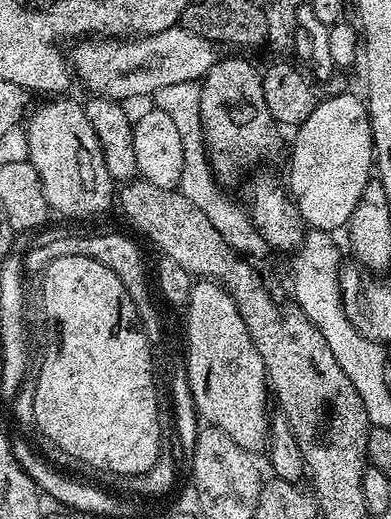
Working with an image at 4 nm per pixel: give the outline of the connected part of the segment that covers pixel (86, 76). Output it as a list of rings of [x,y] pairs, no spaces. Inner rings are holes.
[[[182,24],[173,28],[165,28],[165,32],[156,34],[144,34],[129,38],[96,38],[79,40],[69,50],[69,62],[73,67],[76,79],[83,81],[83,86],[92,95],[101,98],[113,98],[116,100],[128,100],[127,98],[143,98],[153,96],[161,88],[169,88],[169,84],[185,84],[186,82],[199,82],[207,75],[215,64],[220,62],[220,47],[210,42],[208,38],[197,36],[189,32]]]

